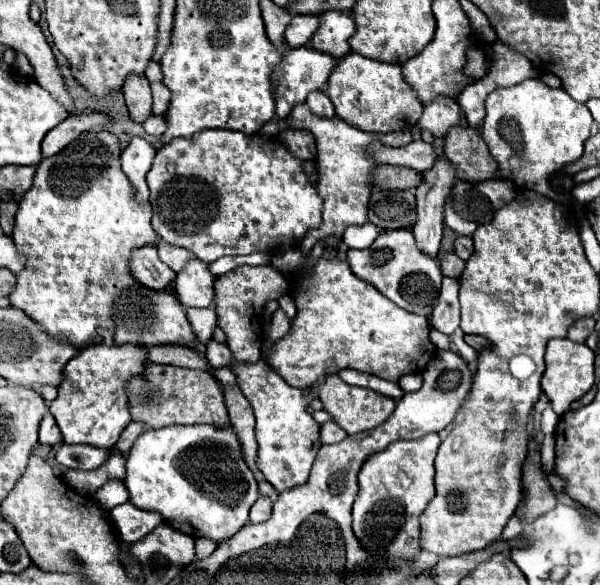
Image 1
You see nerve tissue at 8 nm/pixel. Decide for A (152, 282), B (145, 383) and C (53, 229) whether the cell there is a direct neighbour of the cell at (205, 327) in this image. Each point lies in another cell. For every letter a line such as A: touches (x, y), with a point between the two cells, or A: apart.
A: apart
B: apart
C: touches (192, 329)

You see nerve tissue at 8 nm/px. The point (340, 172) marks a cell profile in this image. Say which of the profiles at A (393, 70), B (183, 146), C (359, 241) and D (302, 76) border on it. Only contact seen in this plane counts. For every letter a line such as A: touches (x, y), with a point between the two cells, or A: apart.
A: touches (369, 131)
B: touches (321, 216)
C: touches (350, 225)
D: touches (294, 107)

